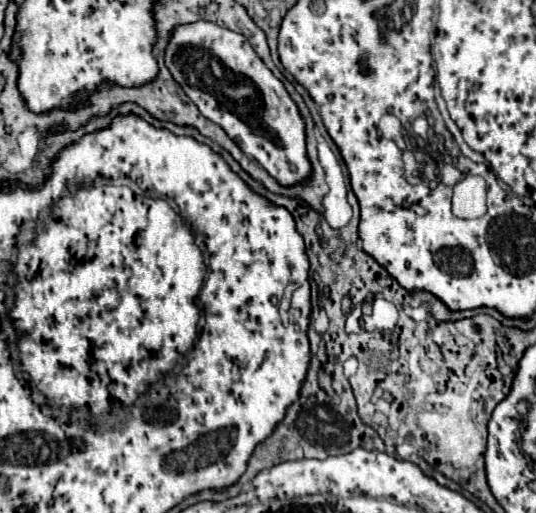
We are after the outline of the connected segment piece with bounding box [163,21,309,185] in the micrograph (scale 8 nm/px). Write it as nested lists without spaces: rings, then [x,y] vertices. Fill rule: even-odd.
[[[209,21],[179,25],[171,31],[163,59],[197,109],[221,125],[241,151],[255,157],[271,177],[281,185],[295,185],[309,177],[305,123],[299,109],[241,33]]]

